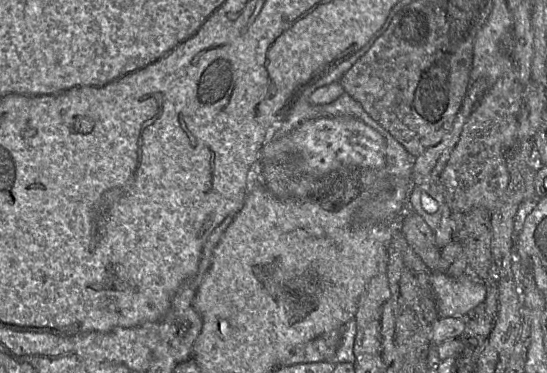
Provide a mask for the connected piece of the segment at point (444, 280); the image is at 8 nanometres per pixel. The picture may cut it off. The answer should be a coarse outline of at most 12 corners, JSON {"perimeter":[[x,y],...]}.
{"perimeter":[[433,272],[438,317],[465,317],[486,298],[483,281]]}

